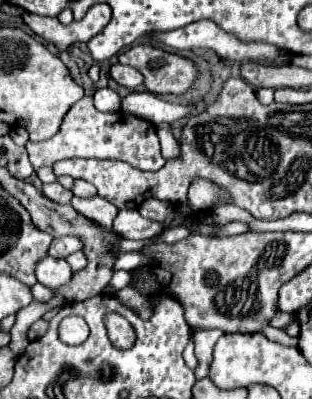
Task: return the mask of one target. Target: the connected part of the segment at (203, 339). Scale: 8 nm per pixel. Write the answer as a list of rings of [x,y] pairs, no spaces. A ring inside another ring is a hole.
[[[204,330],[204,332],[194,332],[192,340],[194,340],[194,348],[196,348],[196,358],[200,360],[200,366],[196,368],[196,378],[204,378],[208,376],[208,366],[212,360],[212,348],[216,344],[216,340],[222,336],[220,330]]]

